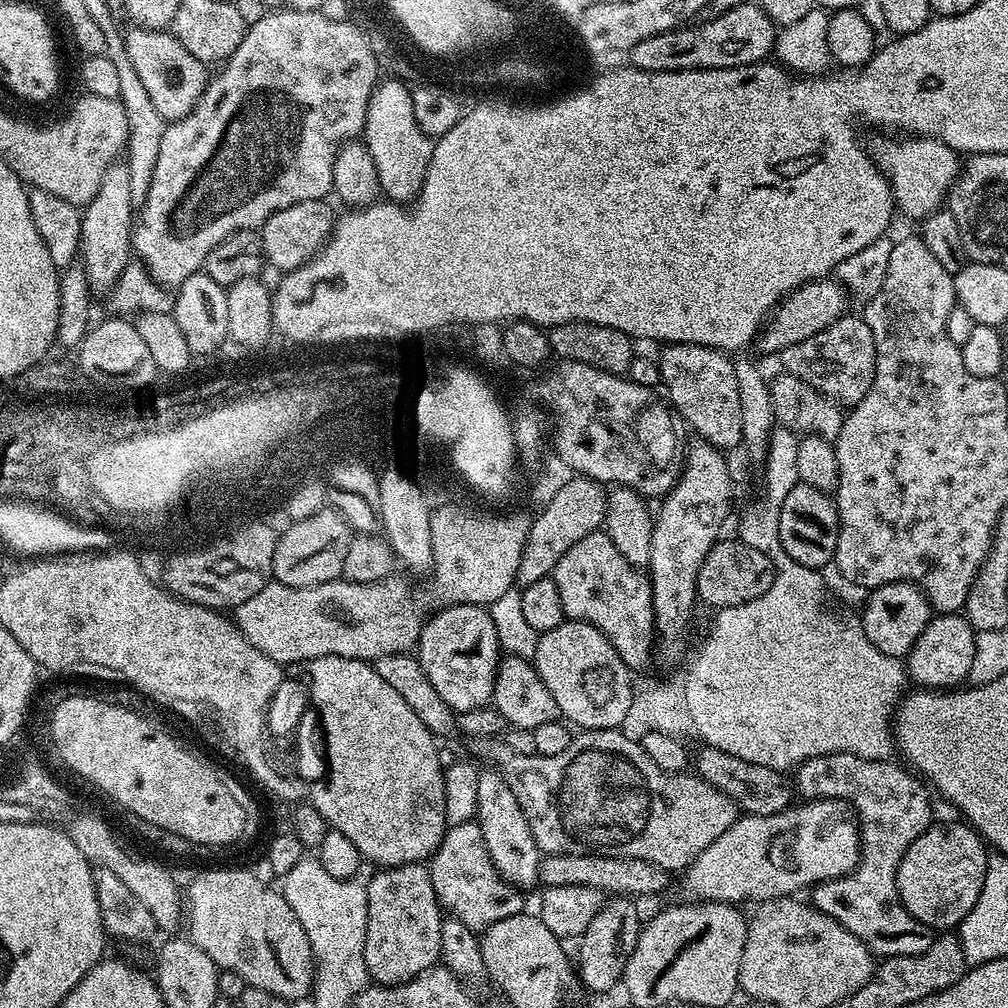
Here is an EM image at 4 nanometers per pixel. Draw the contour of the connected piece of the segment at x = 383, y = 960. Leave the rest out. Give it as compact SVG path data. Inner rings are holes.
M423 863L395 865L389 868L381 869L376 876L372 876L368 882L367 888L367 932L366 942L364 943L364 961L366 962L369 977L379 985L391 986L393 984L403 984L406 981L415 979L421 973L427 972L433 967L441 957L441 922L443 920L442 909L440 907L437 895L434 894L432 875L429 867Z

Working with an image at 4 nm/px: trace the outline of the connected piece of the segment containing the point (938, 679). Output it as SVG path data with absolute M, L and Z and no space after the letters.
M936 614L906 657L906 672L924 690L952 690L968 680L974 662L977 633L960 614Z

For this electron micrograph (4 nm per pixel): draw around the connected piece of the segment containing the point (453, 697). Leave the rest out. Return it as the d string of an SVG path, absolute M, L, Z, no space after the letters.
M478 604L441 607L420 629L418 644L424 647L418 652L418 659L426 678L430 678L438 694L442 694L442 702L446 702L453 712L472 711L491 701L502 649L498 630L487 607Z

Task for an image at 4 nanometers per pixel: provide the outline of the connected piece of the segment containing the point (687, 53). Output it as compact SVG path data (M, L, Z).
M743 2L714 21L692 22L642 38L626 53L627 63L639 72L699 72L702 68L741 68L767 61L776 46L778 26L759 3Z

